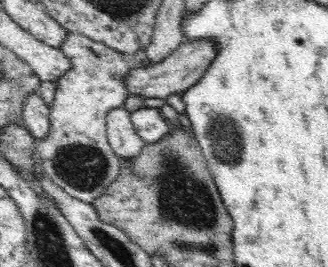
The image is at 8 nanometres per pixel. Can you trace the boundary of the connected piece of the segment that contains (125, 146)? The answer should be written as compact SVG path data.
M119 107L111 109L107 113L105 124L107 124L109 145L113 148L113 152L119 156L122 163L129 158L137 157L141 147L145 147L146 141L143 141L133 129L131 112L127 109Z

